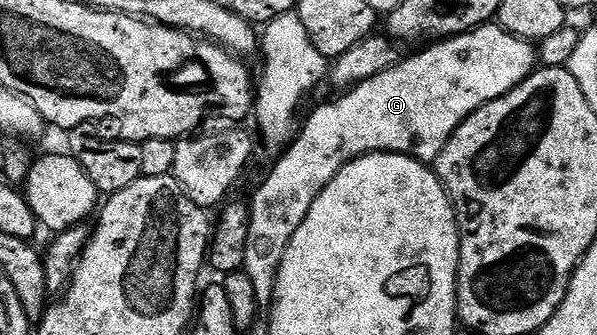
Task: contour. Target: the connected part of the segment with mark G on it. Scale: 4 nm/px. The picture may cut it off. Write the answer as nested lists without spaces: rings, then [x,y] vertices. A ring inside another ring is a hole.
[[[488,23],[480,25],[477,29],[470,29],[468,33],[463,33],[460,37],[449,37],[438,43],[431,43],[426,46],[424,53],[419,53],[416,57],[407,57],[400,60],[392,69],[381,71],[377,75],[373,75],[368,81],[361,81],[358,85],[346,90],[342,94],[340,101],[327,101],[324,105],[319,105],[311,113],[311,118],[307,122],[302,122],[301,128],[298,130],[297,136],[282,150],[283,158],[276,163],[271,169],[271,174],[264,179],[259,185],[259,190],[252,197],[249,197],[251,207],[251,218],[249,219],[249,243],[245,247],[245,263],[242,272],[249,275],[249,279],[253,279],[253,292],[257,295],[260,306],[270,306],[277,287],[277,275],[281,263],[285,259],[285,251],[289,247],[289,243],[293,239],[293,235],[297,231],[297,227],[301,227],[301,223],[305,219],[305,215],[309,215],[309,207],[313,207],[313,203],[317,199],[317,195],[321,195],[321,191],[325,191],[325,187],[329,187],[329,183],[334,179],[345,166],[356,161],[358,157],[363,157],[367,153],[400,153],[406,157],[412,157],[424,163],[433,163],[441,155],[441,151],[445,147],[445,143],[449,143],[449,139],[457,131],[459,124],[469,115],[476,113],[482,105],[489,104],[493,99],[503,97],[509,91],[513,91],[526,77],[531,76],[537,68],[537,49],[532,42],[522,41],[513,35],[509,35],[509,31],[505,31],[498,23]]]

